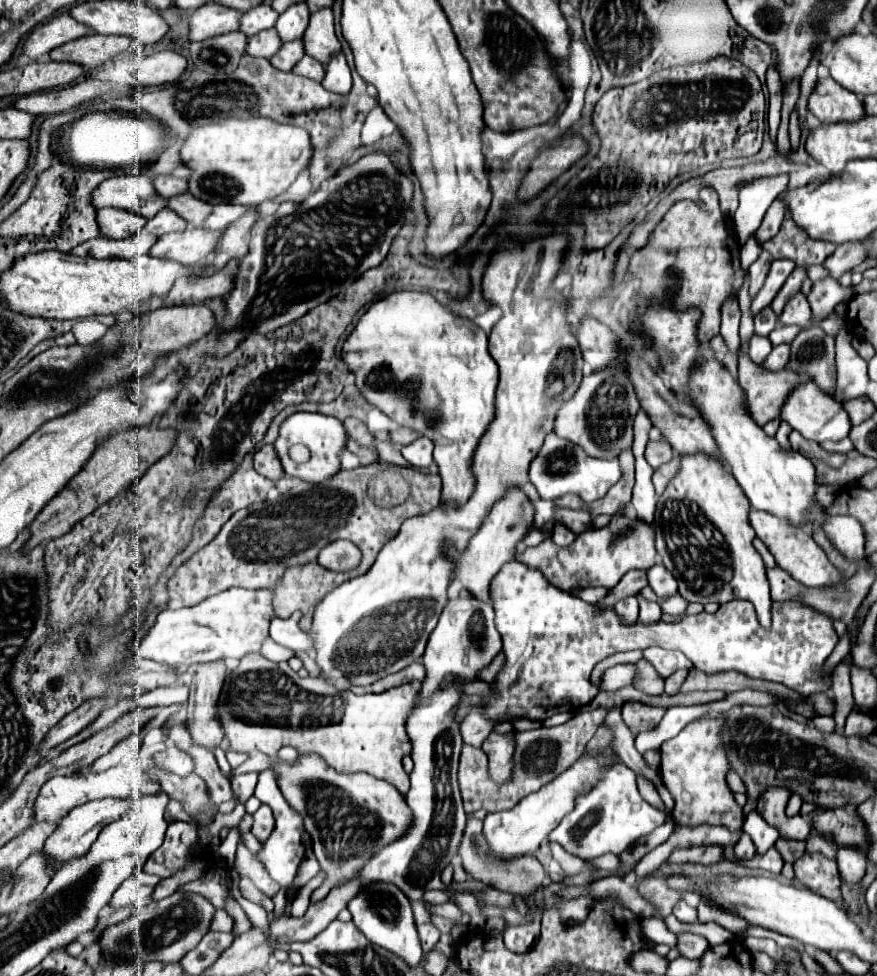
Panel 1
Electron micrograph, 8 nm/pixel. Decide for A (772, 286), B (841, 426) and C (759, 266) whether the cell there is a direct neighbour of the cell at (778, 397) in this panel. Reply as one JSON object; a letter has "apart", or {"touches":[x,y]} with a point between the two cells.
{"A":{"touches":[749,308]},"B":{"touches":[788,395]},"C":{"touches":[749,284]}}

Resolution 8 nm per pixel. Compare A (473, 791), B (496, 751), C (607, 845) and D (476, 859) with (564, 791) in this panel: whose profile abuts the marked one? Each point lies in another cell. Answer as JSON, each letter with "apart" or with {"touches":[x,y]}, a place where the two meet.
{"A":{"touches":[539,789]},"B":"apart","C":{"touches":[580,794]},"D":{"touches":[498,858]}}

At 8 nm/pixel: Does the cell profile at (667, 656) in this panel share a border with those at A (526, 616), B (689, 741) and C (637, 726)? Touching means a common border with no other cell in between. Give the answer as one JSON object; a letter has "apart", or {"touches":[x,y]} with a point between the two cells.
{"A":{"touches":[671,650]},"B":"apart","C":"apart"}

